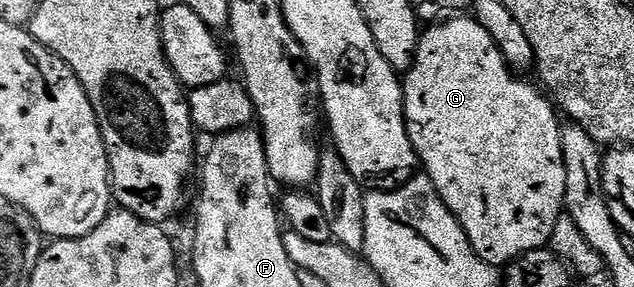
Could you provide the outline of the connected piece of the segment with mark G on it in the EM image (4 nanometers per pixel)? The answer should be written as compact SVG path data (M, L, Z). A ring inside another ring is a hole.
M448 18L443 22L436 23L444 24L436 24L429 32L427 29L421 35L412 67L408 69L402 80L404 121L406 122L408 137L416 151L419 167L428 175L430 182L434 182L434 190L438 190L442 202L454 214L454 218L458 218L474 254L488 264L507 266L511 260L517 260L519 256L545 247L554 234L554 222L558 222L558 218L564 212L566 166L564 165L562 138L560 137L562 131L561 117L558 115L557 105L535 83L533 83L534 85L527 84L524 78L521 78L508 67L506 58L502 58L494 38L490 38L490 34L486 30L482 30L482 26L477 20L474 18Z

